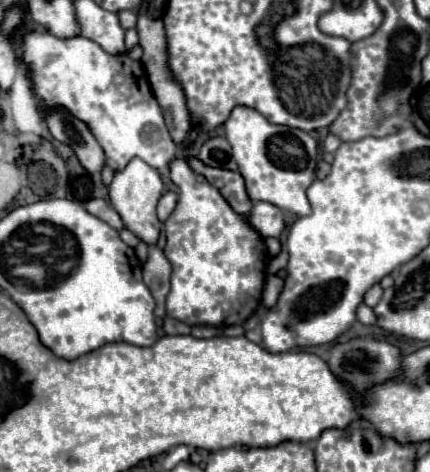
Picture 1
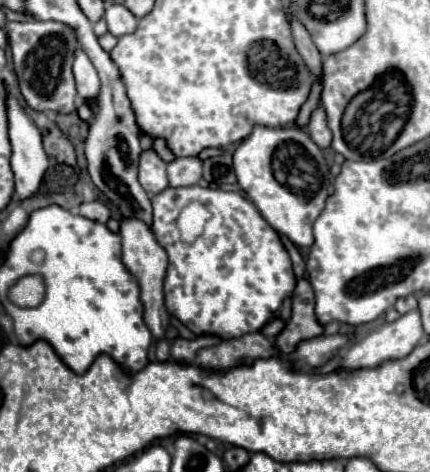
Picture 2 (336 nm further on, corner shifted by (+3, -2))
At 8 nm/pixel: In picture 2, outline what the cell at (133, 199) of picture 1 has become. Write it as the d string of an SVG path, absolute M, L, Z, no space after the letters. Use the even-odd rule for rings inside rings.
M122 218L120 220L120 238L122 238L122 260L130 272L134 272L140 288L142 288L142 302L144 302L144 320L150 328L152 336L158 340L164 336L164 328L168 324L168 314L164 308L164 274L168 256L166 250L158 244L152 228L144 220L138 218Z

